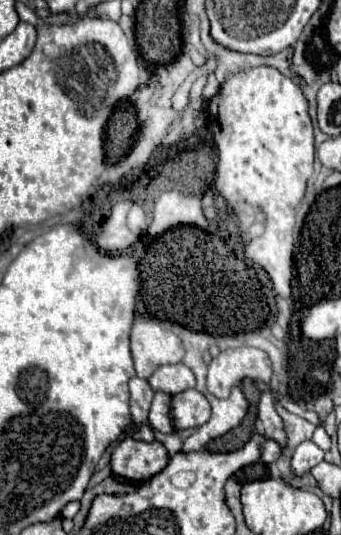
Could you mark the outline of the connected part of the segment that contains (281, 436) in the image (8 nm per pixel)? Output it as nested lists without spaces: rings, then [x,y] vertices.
[[[263,393],[261,395],[261,401],[259,401],[259,419],[265,427],[265,433],[277,441],[281,447],[287,445],[287,431],[285,431],[285,423],[281,419],[281,415],[275,411],[275,405],[273,405],[273,397],[269,393]]]

